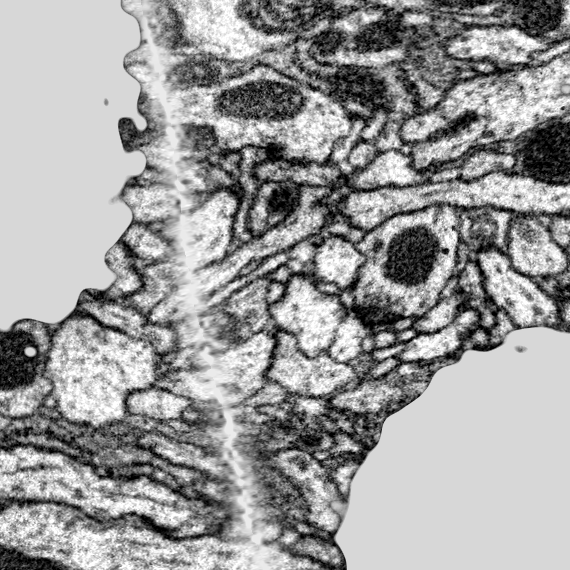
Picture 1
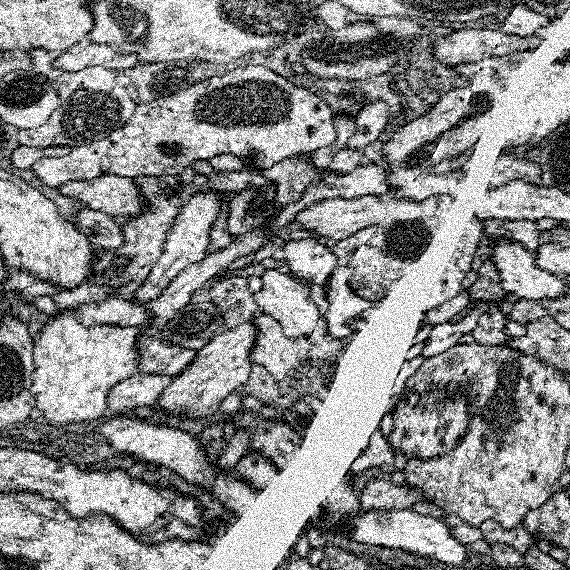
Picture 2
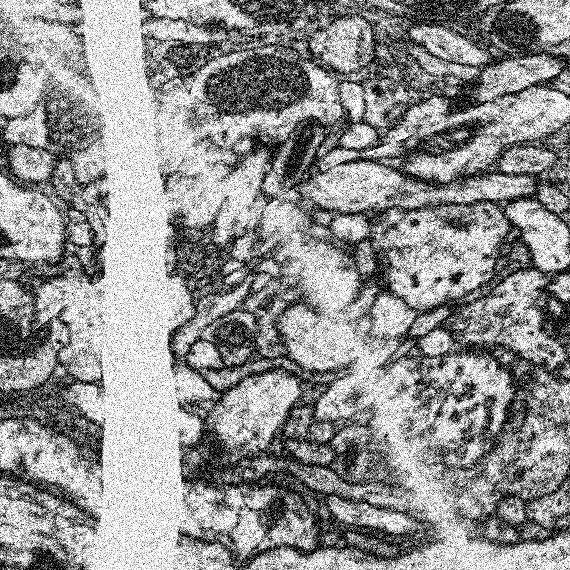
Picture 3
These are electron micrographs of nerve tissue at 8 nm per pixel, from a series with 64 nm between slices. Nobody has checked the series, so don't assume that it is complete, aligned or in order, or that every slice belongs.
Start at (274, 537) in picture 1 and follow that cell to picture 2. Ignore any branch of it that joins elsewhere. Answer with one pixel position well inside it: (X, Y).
(303, 547)

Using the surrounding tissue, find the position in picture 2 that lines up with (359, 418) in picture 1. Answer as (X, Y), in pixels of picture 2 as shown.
(391, 422)

